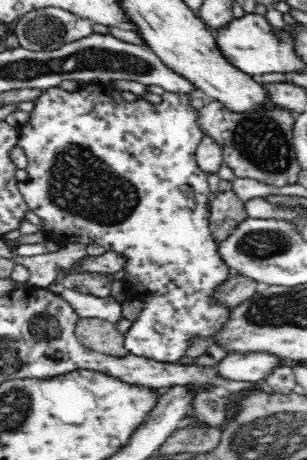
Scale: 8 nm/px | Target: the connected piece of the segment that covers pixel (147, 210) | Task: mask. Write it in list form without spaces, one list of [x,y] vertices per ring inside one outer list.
[[[58,87],[42,90],[42,93],[34,99],[34,108],[29,113],[29,119],[26,123],[17,128],[19,136],[17,146],[24,151],[27,157],[27,180],[19,182],[17,188],[20,190],[26,205],[30,211],[40,218],[39,229],[43,231],[47,239],[57,241],[60,245],[67,242],[84,243],[92,245],[98,243],[105,248],[106,252],[116,252],[126,256],[126,269],[121,273],[124,275],[126,288],[129,290],[130,299],[138,300],[143,303],[143,313],[138,319],[135,319],[133,329],[126,335],[124,347],[129,354],[147,359],[154,359],[162,363],[178,362],[186,355],[189,340],[193,337],[213,338],[216,333],[222,331],[222,325],[228,321],[232,315],[232,310],[222,308],[214,304],[210,298],[212,292],[216,290],[222,282],[231,276],[229,267],[220,259],[217,242],[214,241],[213,235],[209,230],[209,215],[211,205],[208,204],[210,199],[210,188],[208,187],[208,175],[204,173],[197,164],[196,149],[206,136],[202,128],[197,123],[196,109],[192,108],[188,101],[190,96],[174,94],[164,91],[161,87],[148,87],[150,94],[159,97],[158,102],[150,102],[147,97],[137,97],[135,101],[120,103],[114,101],[106,94],[86,93],[80,91],[66,91]]]

